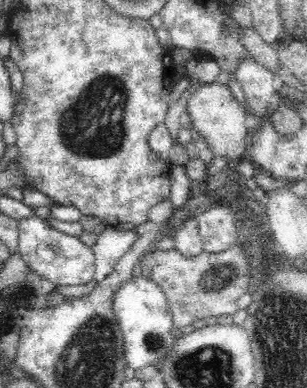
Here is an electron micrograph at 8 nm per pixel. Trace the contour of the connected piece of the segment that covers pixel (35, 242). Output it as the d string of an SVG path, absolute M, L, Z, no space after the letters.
M39 217L21 219L17 224L19 226L18 252L29 270L53 282L55 286L77 286L94 280L94 251L83 244L79 237L64 234Z

